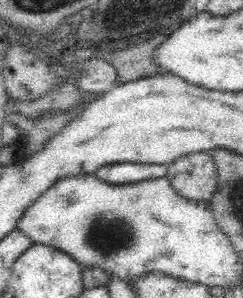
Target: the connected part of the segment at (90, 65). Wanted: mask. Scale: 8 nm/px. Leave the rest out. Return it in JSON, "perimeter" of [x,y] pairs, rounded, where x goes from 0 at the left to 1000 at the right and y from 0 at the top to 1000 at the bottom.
{"perimeter":[[[383,195],[313,252],[317,299],[370,315],[432,315],[486,279],[481,235],[436,198]]]}

